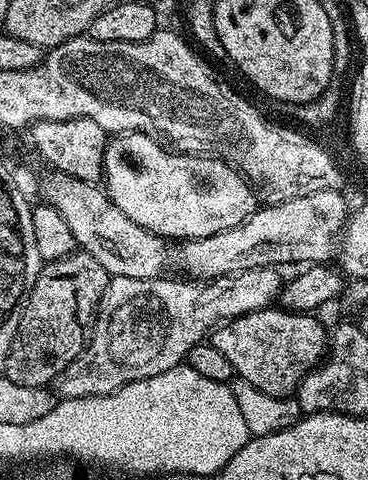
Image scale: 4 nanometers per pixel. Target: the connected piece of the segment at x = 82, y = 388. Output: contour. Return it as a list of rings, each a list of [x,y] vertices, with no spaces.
[[[274,267],[253,268],[219,276],[215,280],[110,277],[107,289],[99,299],[97,315],[83,353],[73,362],[69,362],[67,369],[54,381],[53,388],[56,388],[60,392],[58,395],[63,398],[104,396],[121,390],[121,386],[129,382],[153,378],[153,374],[165,374],[165,370],[180,367],[186,361],[187,354],[204,343],[209,333],[220,324],[262,308],[272,307],[278,301],[281,291],[281,279],[279,280],[275,272],[278,271]]]

